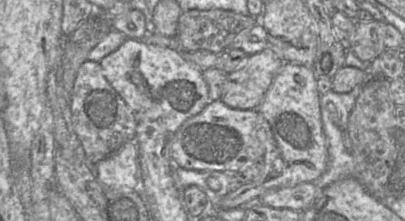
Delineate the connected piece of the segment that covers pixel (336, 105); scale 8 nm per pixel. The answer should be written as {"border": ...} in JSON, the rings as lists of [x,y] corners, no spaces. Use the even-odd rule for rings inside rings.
{"border":[[[358,85],[347,93],[336,93],[334,91],[329,91],[321,94],[320,96],[322,124],[327,141],[329,156],[329,163],[326,171],[317,181],[315,181],[316,185],[320,189],[324,189],[346,177],[354,177],[359,180],[357,166],[353,157],[352,141],[347,129],[347,123],[349,115],[355,105],[356,99],[362,91],[362,88],[363,85]]]}

